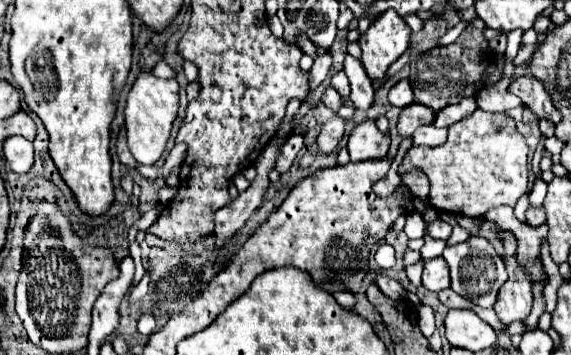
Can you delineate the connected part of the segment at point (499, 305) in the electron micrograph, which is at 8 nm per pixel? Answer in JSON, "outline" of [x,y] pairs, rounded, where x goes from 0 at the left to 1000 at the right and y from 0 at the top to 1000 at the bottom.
{"outline":[[[877,651],[870,668],[881,685],[881,735],[891,769],[891,786],[881,797],[870,831],[867,882],[881,910],[916,904],[930,882],[933,831],[930,831],[930,780],[905,735],[905,673],[895,651]]]}

